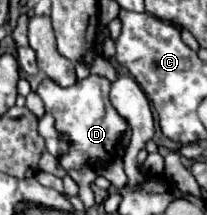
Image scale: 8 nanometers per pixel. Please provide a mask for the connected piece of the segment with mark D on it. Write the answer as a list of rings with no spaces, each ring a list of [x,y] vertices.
[[[90,74],[84,80],[78,80],[74,86],[62,88],[54,80],[44,78],[36,90],[46,106],[46,112],[54,116],[56,128],[66,136],[66,140],[72,142],[70,152],[60,158],[60,164],[70,170],[70,168],[84,168],[84,166],[104,166],[110,162],[118,148],[120,136],[126,132],[126,120],[114,110],[110,104],[108,92],[110,92],[110,82],[104,76]]]

